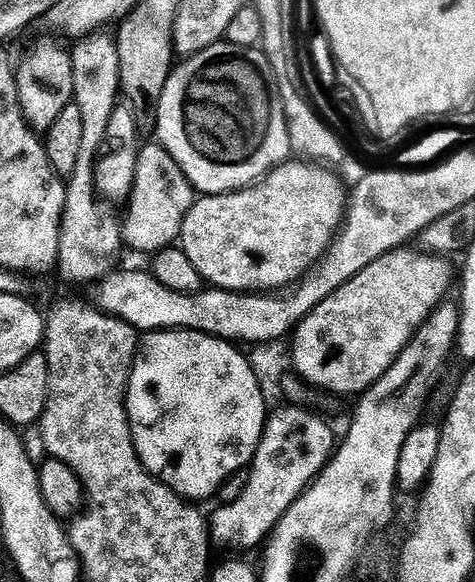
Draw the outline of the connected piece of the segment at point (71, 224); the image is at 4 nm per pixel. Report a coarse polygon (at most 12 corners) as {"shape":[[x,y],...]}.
{"shape":[[116,37],[71,48],[83,128],[65,186],[57,276],[109,269],[95,244],[120,245],[122,215],[95,189],[121,89]]}

